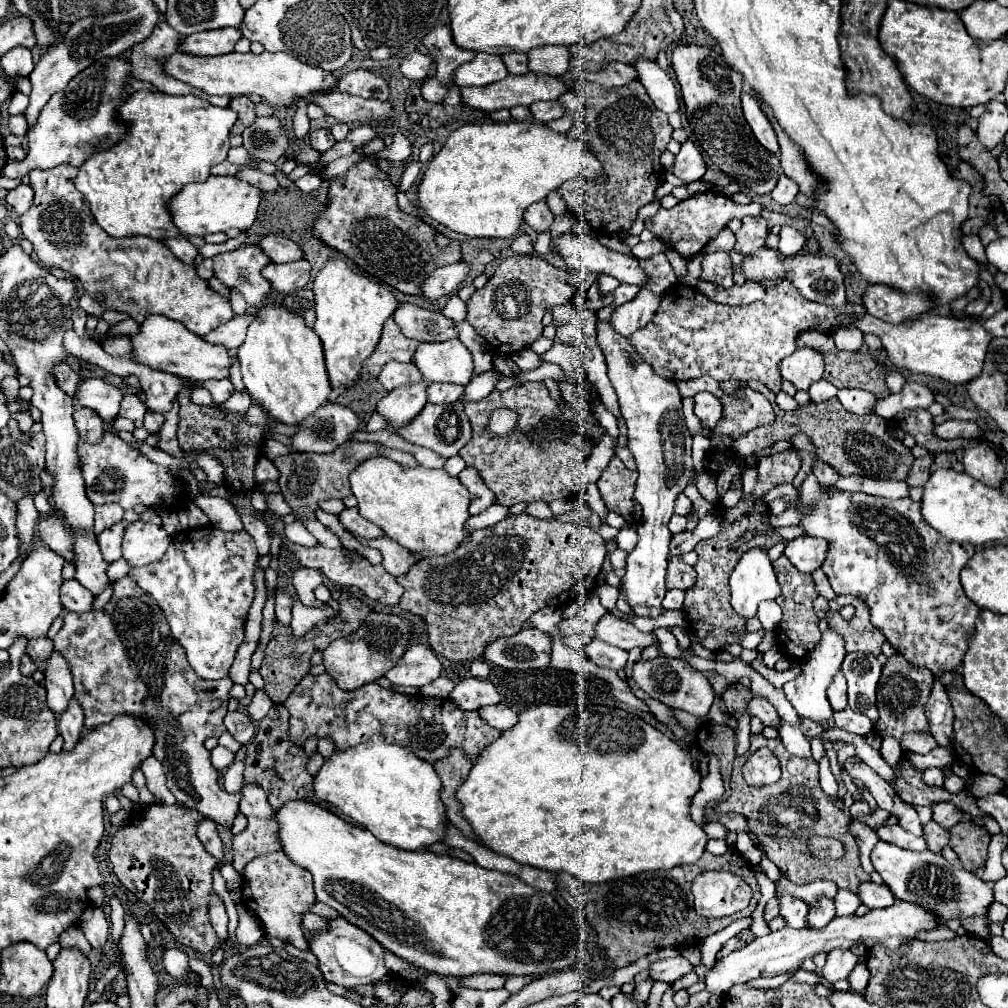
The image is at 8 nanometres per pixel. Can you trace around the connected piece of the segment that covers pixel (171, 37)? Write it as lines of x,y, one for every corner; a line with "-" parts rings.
162,22
158,28
154,28
154,32
150,34
150,38
146,38
140,44
136,44
132,50
126,50
126,58
132,62
132,76
138,78
138,80
146,80
146,82
154,84
164,94
174,94
174,96
192,94
192,96
198,96
198,98
204,98
204,100
212,102
214,106
228,106
228,102
232,100
232,96
210,96
208,92
194,88
190,84
184,84
184,82
176,80
162,70
164,62
168,60
168,56
177,51
178,44
180,44
180,34
176,34
176,30
172,30
166,22

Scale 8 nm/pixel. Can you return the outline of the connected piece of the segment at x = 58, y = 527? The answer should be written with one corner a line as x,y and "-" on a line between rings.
42,516
38,520
40,538
58,554
62,554
68,562
72,562
72,536
64,522
56,516

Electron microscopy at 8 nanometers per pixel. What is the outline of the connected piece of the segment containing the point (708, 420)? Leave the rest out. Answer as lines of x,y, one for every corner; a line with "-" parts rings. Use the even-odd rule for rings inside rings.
700,392
694,396
694,414
700,418
702,428
706,428
712,434
718,422
724,418
724,408
714,394

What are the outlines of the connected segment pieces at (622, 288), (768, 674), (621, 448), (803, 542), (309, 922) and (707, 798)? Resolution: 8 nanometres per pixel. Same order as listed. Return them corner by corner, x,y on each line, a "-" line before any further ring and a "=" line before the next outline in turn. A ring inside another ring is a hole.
620,284
620,286
614,290
614,304
616,304
616,306
626,304
628,300
634,300
638,292
640,292
640,286
632,286
632,284
=
759,652
756,660
752,662
752,668
758,670
775,688
782,688
786,682
796,678
802,671
800,665
794,665
783,672
779,672
774,668
768,668
762,661
762,656
763,654
=
620,418
620,422
618,422
618,446
616,446
616,456
626,464
626,468
630,468
630,470
636,470
636,464
634,464
634,458
632,458
632,454
630,454
630,450
628,450
628,442
626,442
626,422
624,422
624,418
=
798,536
786,544
784,556
800,570
800,572
814,572
824,562
824,552
828,550
828,542
822,538
812,536
=
308,912
308,914
304,915
302,922
304,928
306,928
311,933
325,931
328,927
328,921
325,918
311,912
=
708,754
708,776
702,778
700,790
696,792
692,800
692,820
696,824
702,824
704,820
704,806
708,802
718,802
724,794
724,782
720,776
720,758
714,754

